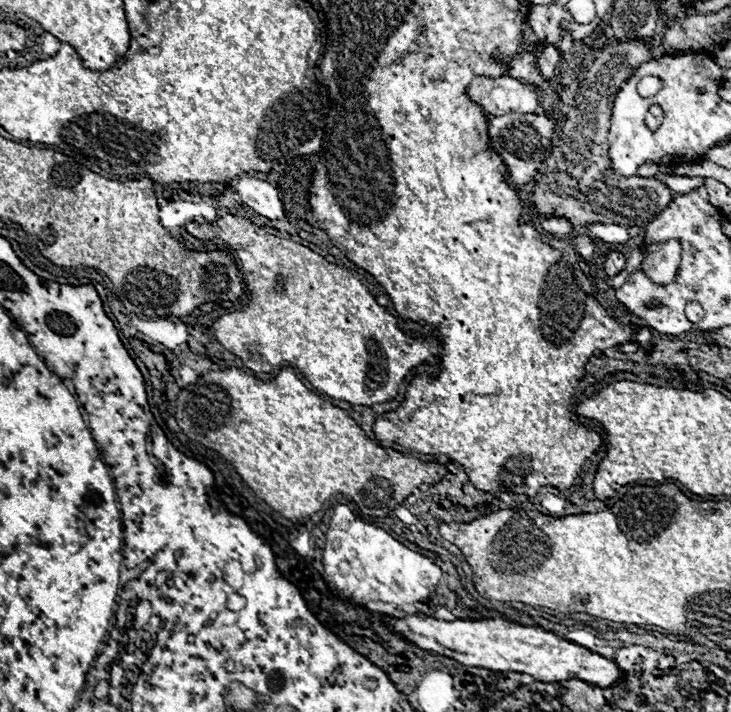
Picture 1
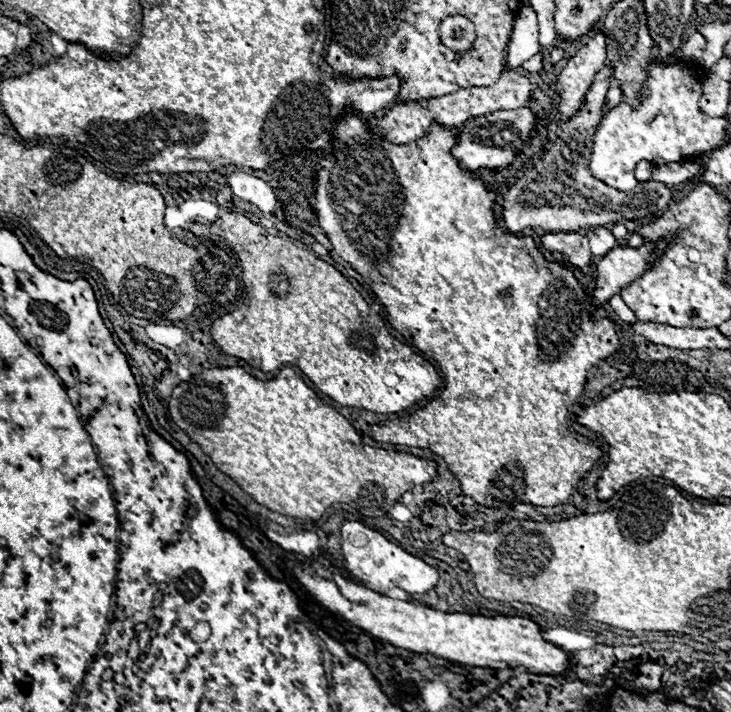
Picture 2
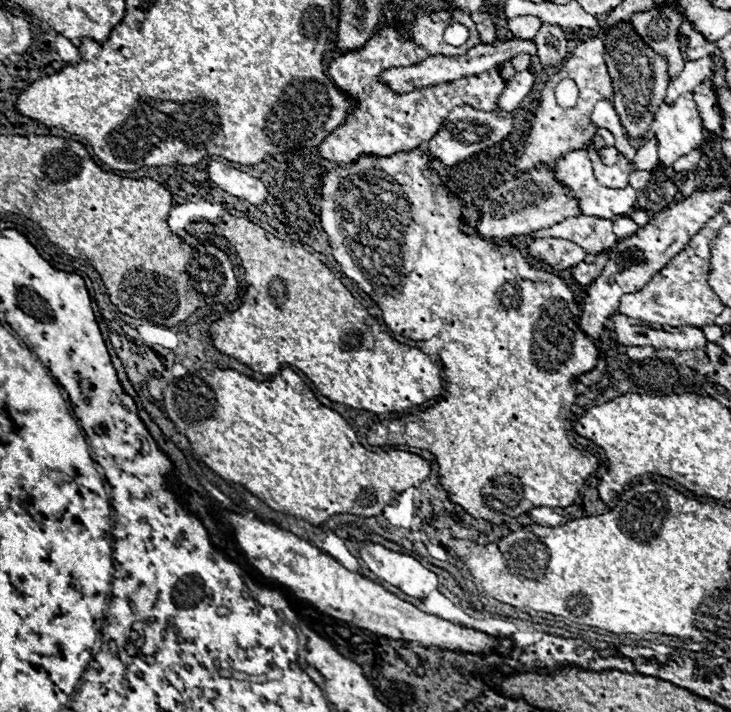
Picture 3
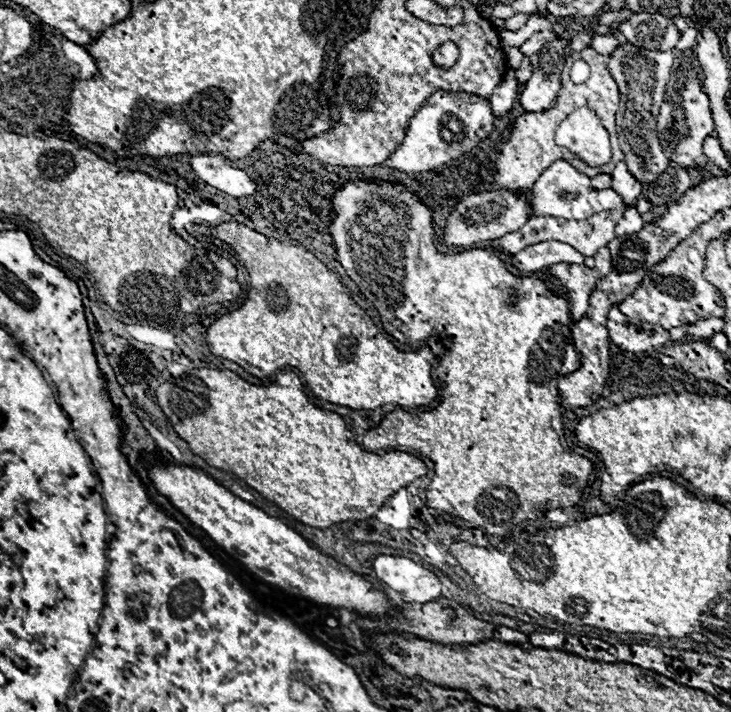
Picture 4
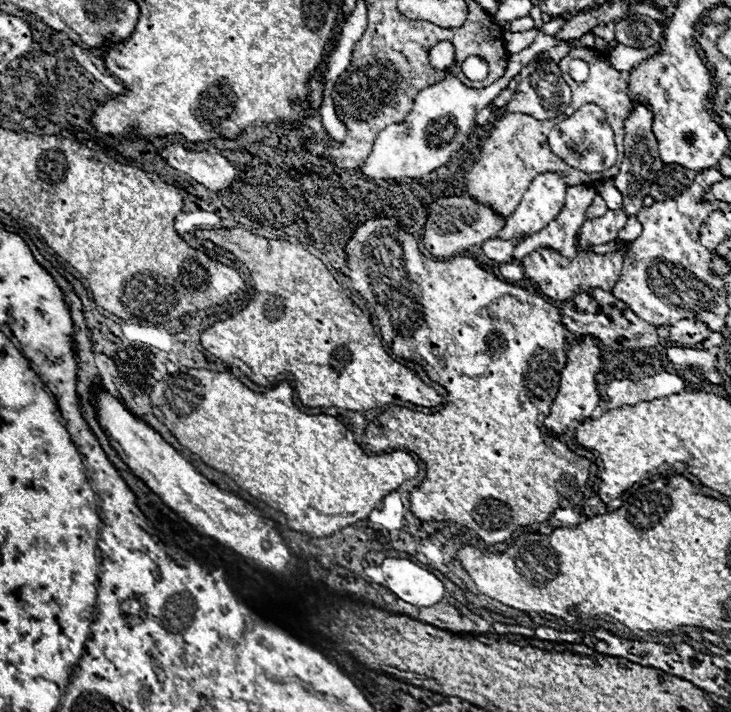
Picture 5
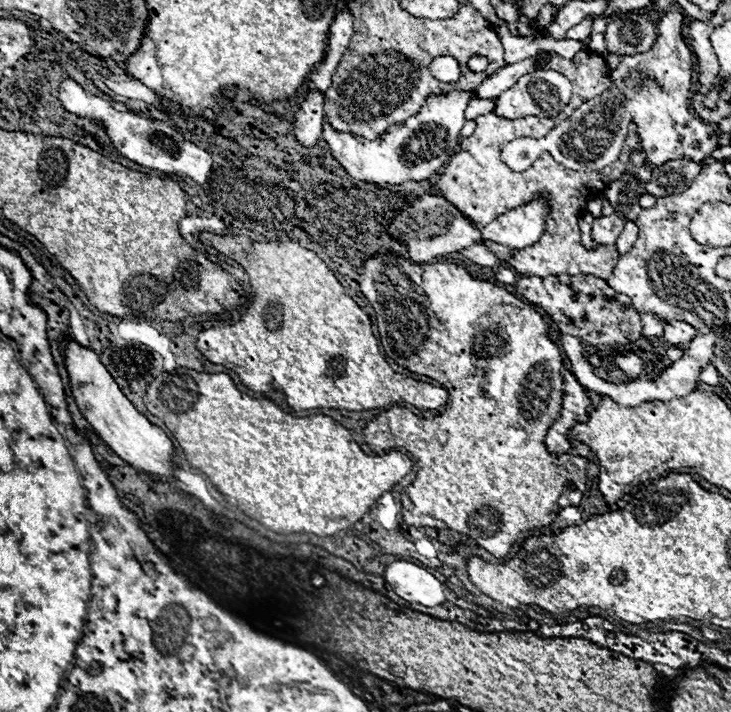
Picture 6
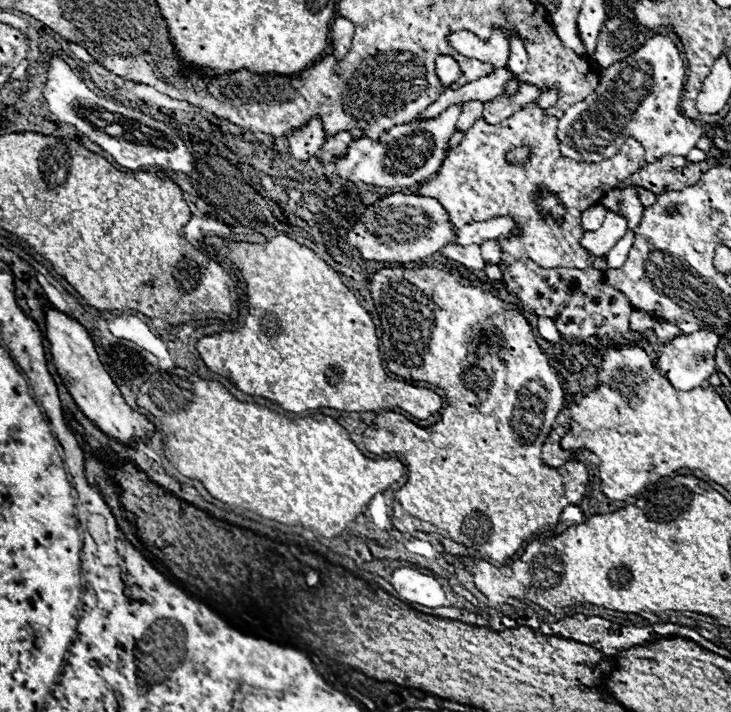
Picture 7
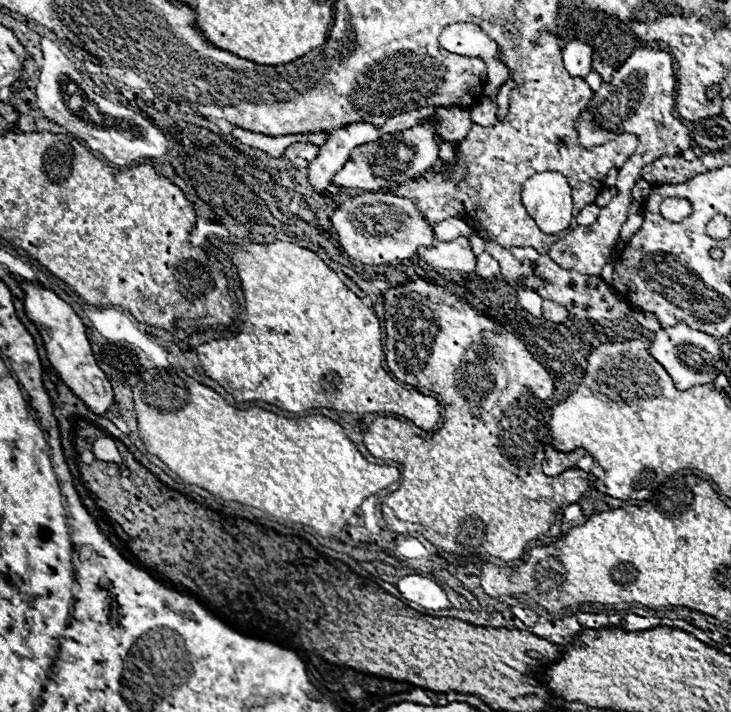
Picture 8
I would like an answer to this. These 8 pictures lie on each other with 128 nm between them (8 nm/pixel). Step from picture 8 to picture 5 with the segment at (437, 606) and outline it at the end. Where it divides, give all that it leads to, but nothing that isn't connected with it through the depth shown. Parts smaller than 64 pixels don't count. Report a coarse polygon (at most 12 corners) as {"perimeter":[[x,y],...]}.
{"perimeter":[[386,558],[386,588],[412,606],[438,604],[442,582],[406,558]]}

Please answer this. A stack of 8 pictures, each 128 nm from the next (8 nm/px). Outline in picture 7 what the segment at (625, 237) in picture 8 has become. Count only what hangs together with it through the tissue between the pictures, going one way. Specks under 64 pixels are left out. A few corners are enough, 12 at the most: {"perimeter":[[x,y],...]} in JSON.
{"perimeter":[[638,186],[612,188],[600,200],[610,212],[636,228],[644,206]]}

